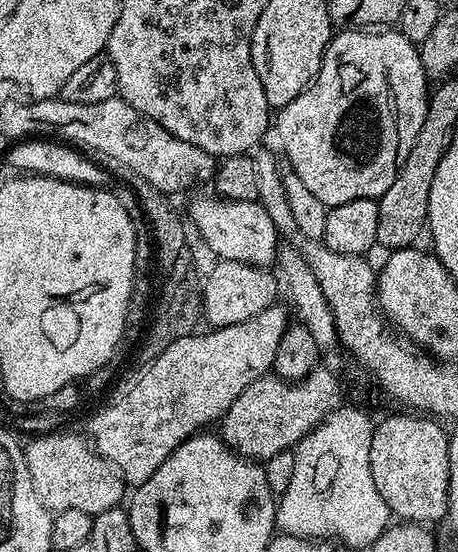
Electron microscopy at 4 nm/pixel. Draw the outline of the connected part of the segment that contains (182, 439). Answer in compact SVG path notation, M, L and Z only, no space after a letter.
M276 303L270 305L265 311L261 311L261 315L257 315L253 319L249 319L245 323L233 323L229 327L221 327L220 329L211 329L207 333L199 334L199 331L192 332L189 337L177 339L177 343L169 343L169 347L165 347L165 351L161 351L161 355L157 355L157 359L153 359L151 365L146 366L142 370L143 374L136 379L135 385L131 385L127 389L124 397L116 399L112 405L107 405L95 418L91 421L91 433L89 432L89 440L96 453L113 466L118 471L120 477L128 486L134 487L145 483L145 479L149 479L149 475L153 475L153 471L157 471L157 467L161 467L161 463L165 463L165 459L169 459L169 455L173 455L173 451L185 443L196 433L211 427L211 424L218 422L226 413L228 407L233 403L233 399L237 399L237 395L241 395L241 391L245 391L245 387L249 387L249 383L253 383L258 377L264 376L274 366L275 356L277 355L277 343L281 343L281 335L285 335L289 318L287 318L288 310L281 307L282 304Z

